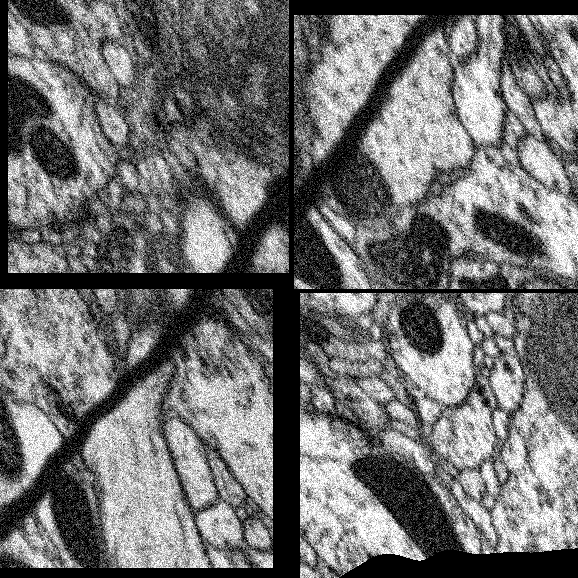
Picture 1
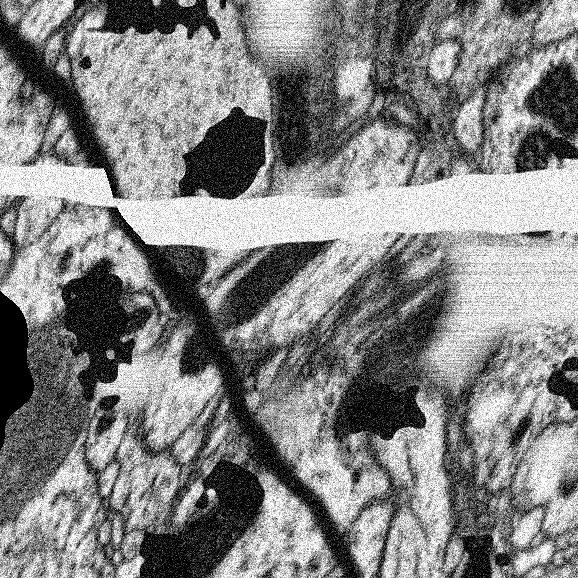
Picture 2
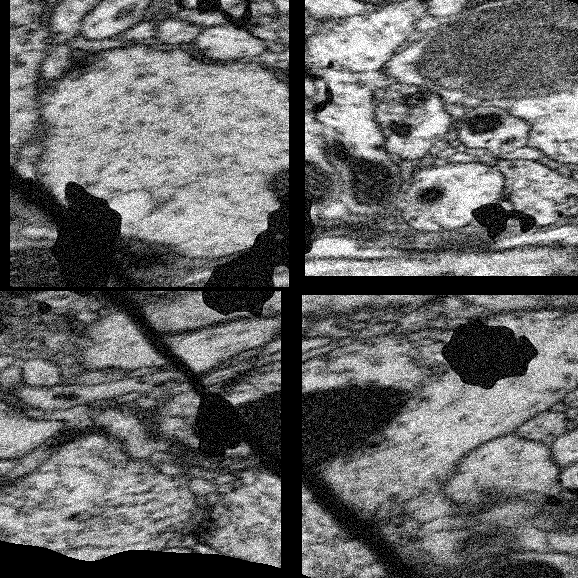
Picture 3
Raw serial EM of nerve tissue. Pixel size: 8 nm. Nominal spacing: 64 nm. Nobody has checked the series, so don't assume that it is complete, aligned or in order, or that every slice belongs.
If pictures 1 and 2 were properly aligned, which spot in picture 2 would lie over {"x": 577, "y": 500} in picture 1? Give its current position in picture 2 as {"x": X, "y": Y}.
{"x": 32, "y": 565}

